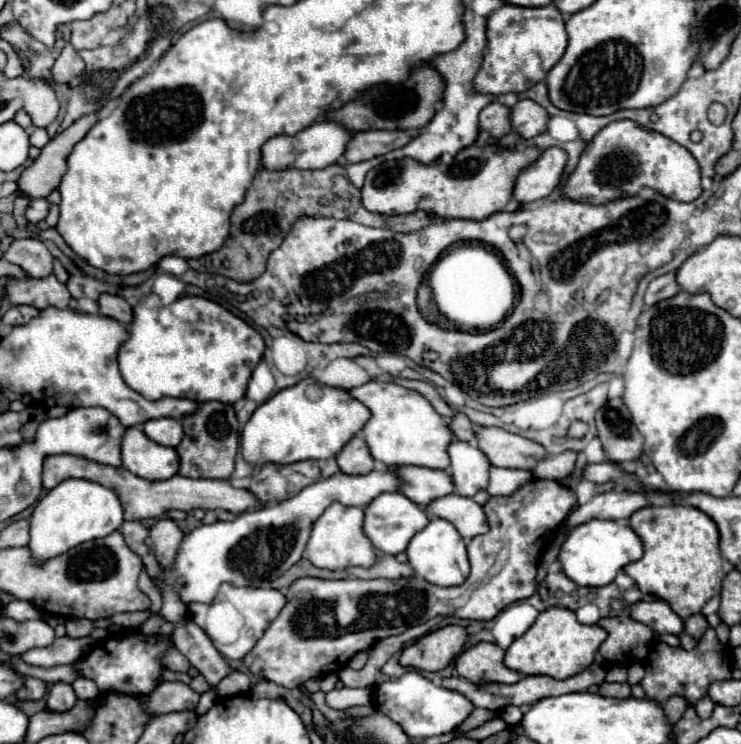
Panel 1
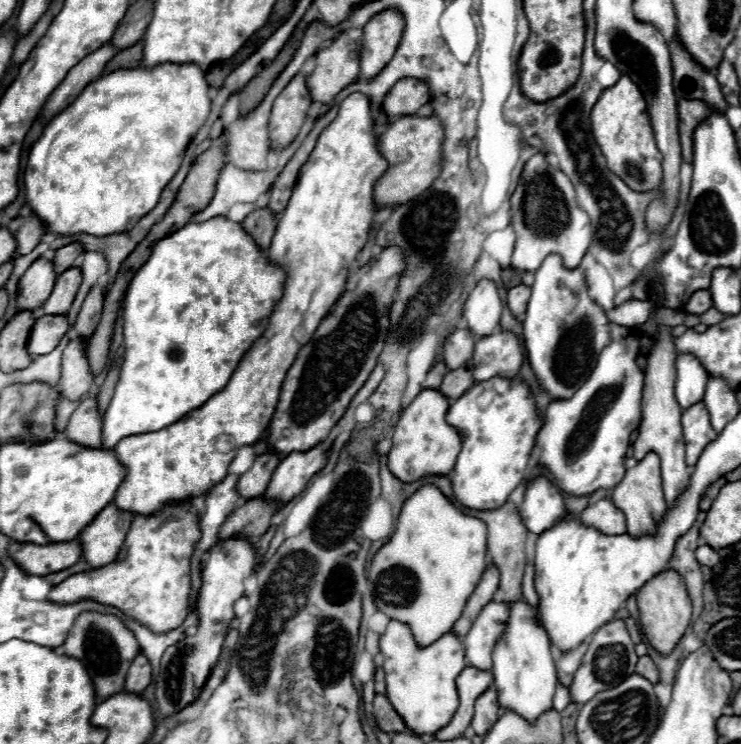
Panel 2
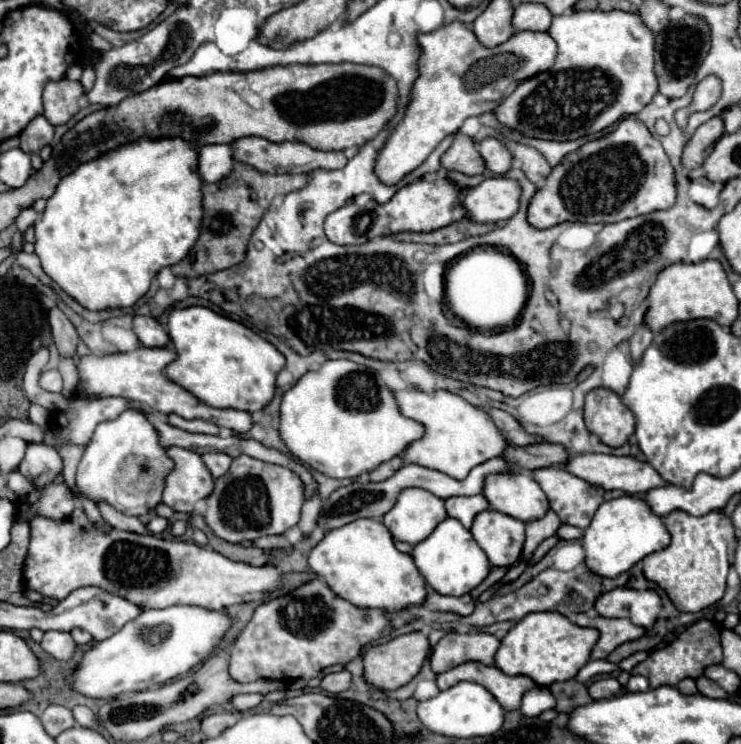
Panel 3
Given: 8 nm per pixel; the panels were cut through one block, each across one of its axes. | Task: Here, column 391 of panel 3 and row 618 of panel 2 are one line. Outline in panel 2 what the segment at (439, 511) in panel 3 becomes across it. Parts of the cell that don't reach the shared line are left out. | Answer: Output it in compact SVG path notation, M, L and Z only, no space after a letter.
M510 604L508 630L502 642L498 642L498 646L494 648L492 676L502 710L510 710L522 716L526 722L534 724L538 716L552 708L552 698L558 684L556 666L550 652L548 634L534 622L534 610L528 604Z

